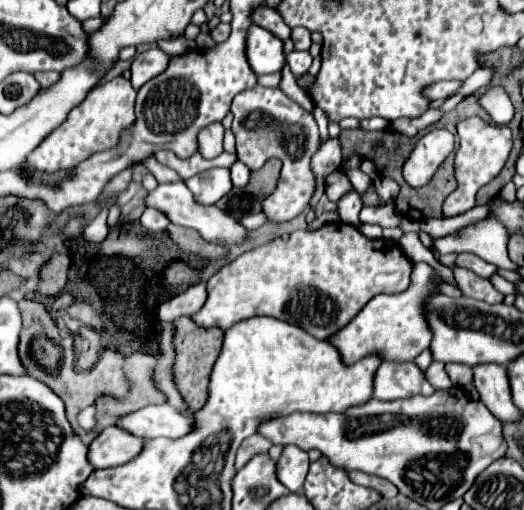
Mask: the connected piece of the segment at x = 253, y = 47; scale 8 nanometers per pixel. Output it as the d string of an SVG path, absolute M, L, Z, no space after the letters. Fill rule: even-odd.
M254 24L248 28L246 52L248 52L248 64L256 74L280 72L286 62L282 52L282 40Z

